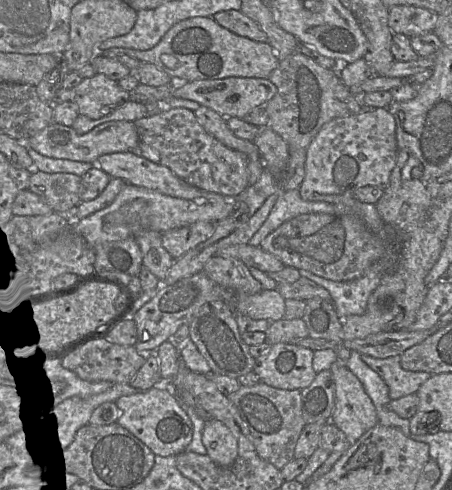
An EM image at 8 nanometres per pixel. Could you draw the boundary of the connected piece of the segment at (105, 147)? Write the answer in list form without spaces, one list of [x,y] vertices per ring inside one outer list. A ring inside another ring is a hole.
[[[128,121],[105,122],[83,135],[77,134],[72,126],[52,122],[25,143],[43,156],[96,164],[101,155],[136,151],[139,136],[134,123]]]

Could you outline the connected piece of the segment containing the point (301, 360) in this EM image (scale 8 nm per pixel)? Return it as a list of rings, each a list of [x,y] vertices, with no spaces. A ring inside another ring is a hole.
[[[292,343],[272,344],[268,352],[255,358],[253,371],[261,382],[274,388],[301,390],[309,386],[315,378],[313,354],[311,349]]]

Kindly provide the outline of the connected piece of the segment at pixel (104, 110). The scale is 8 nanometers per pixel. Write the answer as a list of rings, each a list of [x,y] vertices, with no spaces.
[[[99,73],[82,79],[73,90],[73,101],[78,107],[79,115],[92,120],[100,119],[130,100],[130,93],[123,90],[117,81]]]

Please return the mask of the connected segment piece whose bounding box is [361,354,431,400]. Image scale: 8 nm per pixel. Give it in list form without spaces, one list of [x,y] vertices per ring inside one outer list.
[[[362,354],[361,357],[385,381],[391,400],[417,393],[419,387],[431,376],[428,372],[403,369],[400,356],[380,359]]]

